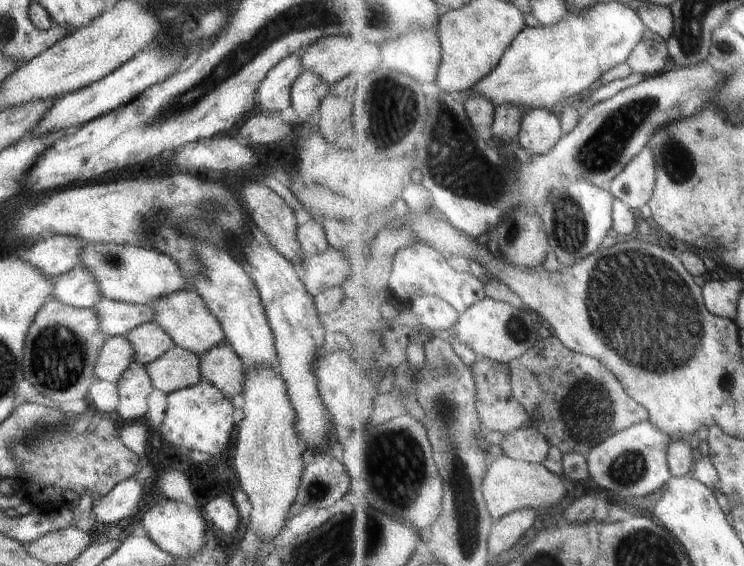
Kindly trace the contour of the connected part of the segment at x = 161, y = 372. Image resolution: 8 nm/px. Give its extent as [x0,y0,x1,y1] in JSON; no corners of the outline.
[145,346,201,395]

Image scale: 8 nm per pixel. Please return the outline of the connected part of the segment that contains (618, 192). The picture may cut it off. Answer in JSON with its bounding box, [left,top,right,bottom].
[612,150,656,210]

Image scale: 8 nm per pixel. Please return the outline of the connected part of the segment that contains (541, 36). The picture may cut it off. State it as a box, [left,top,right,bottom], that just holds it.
[465,2,649,112]

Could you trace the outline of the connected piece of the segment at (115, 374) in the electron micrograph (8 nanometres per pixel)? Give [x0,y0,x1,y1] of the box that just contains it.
[94,336,134,384]

